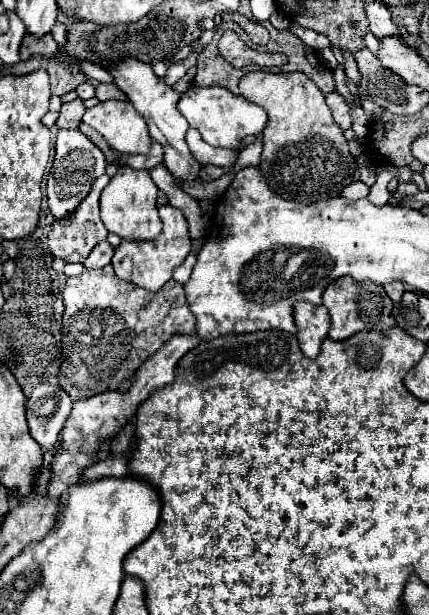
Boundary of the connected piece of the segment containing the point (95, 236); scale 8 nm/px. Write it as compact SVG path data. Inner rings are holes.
M102 175L94 185L92 185L92 191L90 195L84 199L84 203L80 203L80 207L72 213L72 219L64 219L64 221L54 221L52 223L52 229L48 233L48 249L54 257L62 257L64 261L68 263L84 263L88 253L92 251L92 247L100 241L106 239L108 231L100 219L100 193L102 189L108 185L110 177L108 175Z

